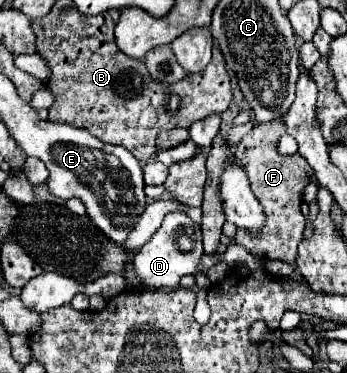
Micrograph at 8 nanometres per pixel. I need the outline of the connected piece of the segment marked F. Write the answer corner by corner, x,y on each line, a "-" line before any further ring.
278,115
278,119
272,119
270,123
256,123
254,129
242,137
236,149
236,157
240,165
244,167
252,191
256,199
260,201
266,225
262,227
260,235
246,235
246,231
238,229
234,235
234,243
246,247
252,255
264,257
264,259
280,259
290,265
294,265
296,259
296,247
302,241
302,231
306,225
306,217
300,211
304,189
310,181
314,181
314,169
300,157
300,155
280,155
278,153
278,139
286,133
284,115

